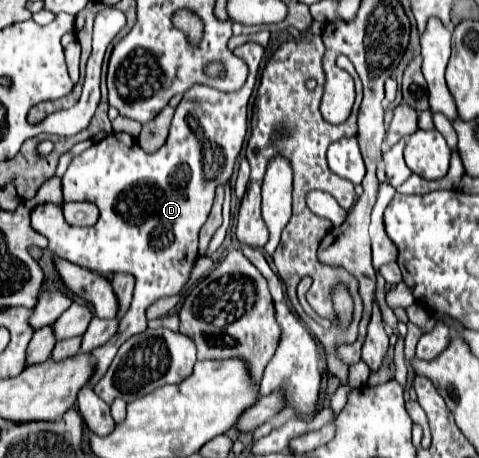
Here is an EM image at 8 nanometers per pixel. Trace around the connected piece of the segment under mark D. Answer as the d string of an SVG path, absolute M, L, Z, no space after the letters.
M256 42L242 44L234 50L238 58L242 58L248 66L248 80L238 92L220 92L216 88L198 84L192 86L182 102L176 106L172 126L168 140L164 146L160 146L156 152L146 154L134 136L130 134L110 134L104 140L92 144L88 150L84 150L80 156L72 160L66 174L62 176L62 188L64 188L64 202L94 202L100 210L100 218L96 226L90 228L78 228L70 226L64 220L62 206L60 204L40 204L32 212L32 228L48 238L48 250L72 264L78 264L82 268L88 268L92 272L98 272L102 276L114 274L114 272L128 272L136 276L136 288L134 298L130 304L130 310L120 320L116 336L112 336L110 342L104 346L92 350L92 356L96 358L96 372L90 380L94 384L104 376L108 370L112 358L116 356L118 348L134 334L142 334L146 330L146 310L152 302L176 296L184 288L184 284L190 278L190 272L198 258L198 232L208 220L216 188L226 184L232 178L236 158L240 154L248 130L248 105L254 91L259 75L260 63L264 56L264 48Z

